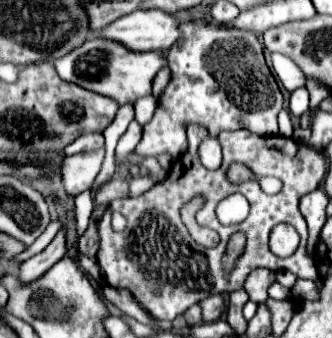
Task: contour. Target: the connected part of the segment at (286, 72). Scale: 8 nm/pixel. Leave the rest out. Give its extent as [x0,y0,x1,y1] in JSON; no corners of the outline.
[272,54,306,92]

